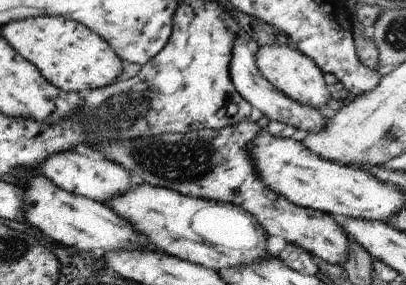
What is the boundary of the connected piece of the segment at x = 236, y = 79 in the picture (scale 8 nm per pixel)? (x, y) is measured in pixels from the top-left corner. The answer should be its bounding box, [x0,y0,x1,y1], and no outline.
[227,32,327,133]

